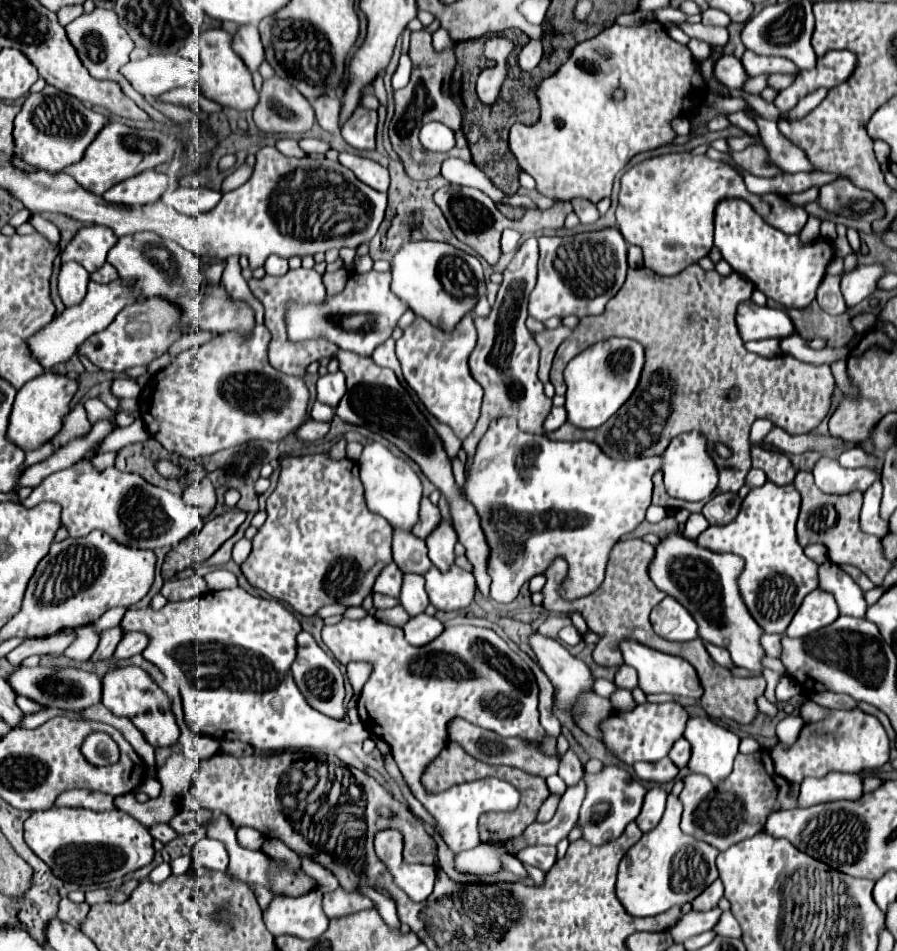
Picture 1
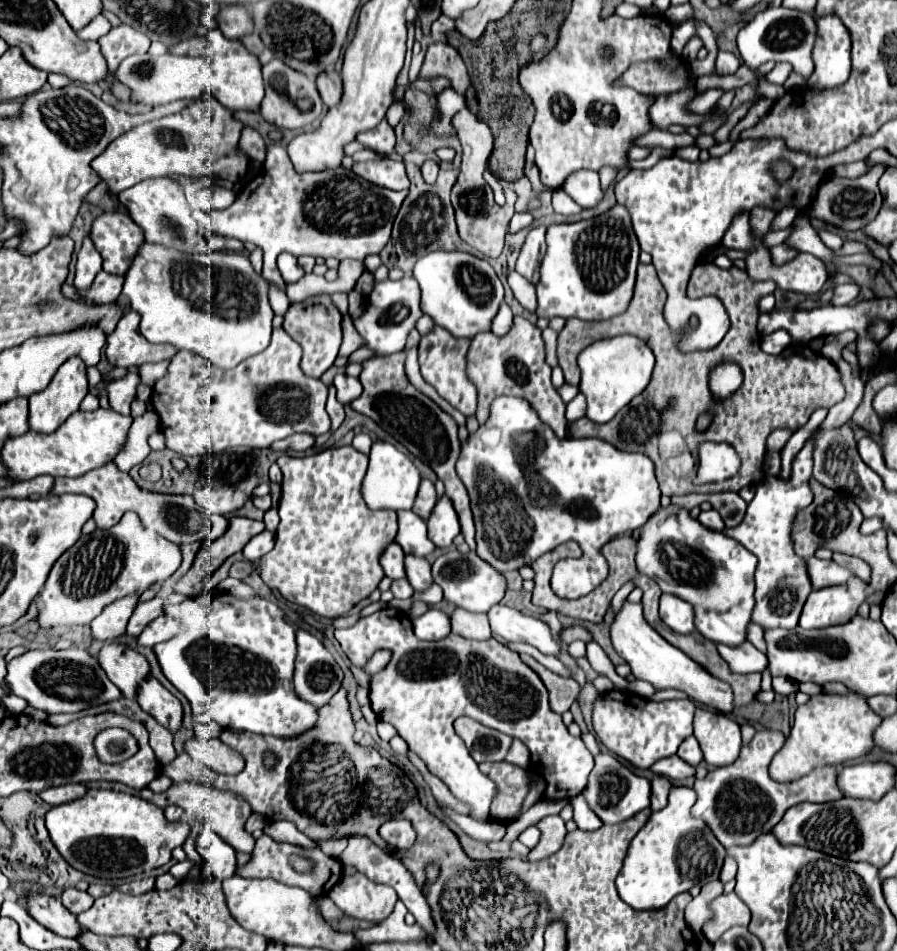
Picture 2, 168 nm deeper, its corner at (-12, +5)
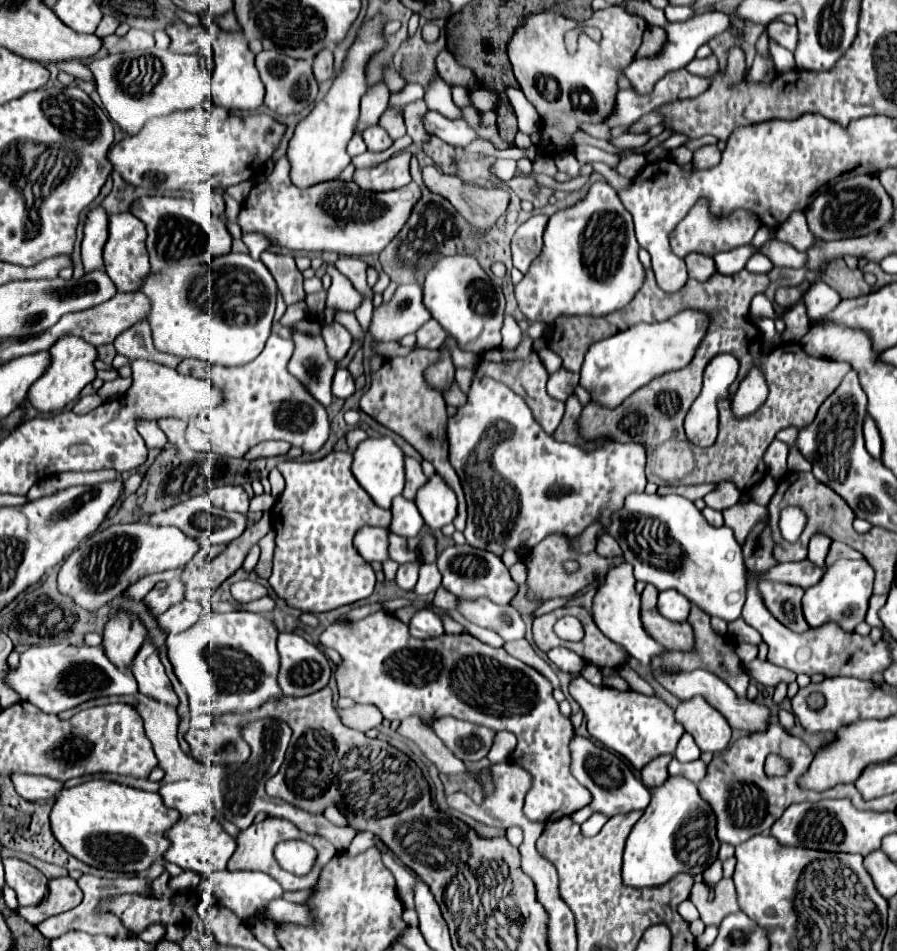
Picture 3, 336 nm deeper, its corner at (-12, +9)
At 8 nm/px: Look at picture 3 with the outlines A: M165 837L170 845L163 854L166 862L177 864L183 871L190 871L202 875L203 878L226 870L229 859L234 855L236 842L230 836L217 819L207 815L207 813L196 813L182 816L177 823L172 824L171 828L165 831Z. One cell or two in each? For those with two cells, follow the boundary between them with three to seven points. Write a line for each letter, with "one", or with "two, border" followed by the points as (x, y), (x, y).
A: one

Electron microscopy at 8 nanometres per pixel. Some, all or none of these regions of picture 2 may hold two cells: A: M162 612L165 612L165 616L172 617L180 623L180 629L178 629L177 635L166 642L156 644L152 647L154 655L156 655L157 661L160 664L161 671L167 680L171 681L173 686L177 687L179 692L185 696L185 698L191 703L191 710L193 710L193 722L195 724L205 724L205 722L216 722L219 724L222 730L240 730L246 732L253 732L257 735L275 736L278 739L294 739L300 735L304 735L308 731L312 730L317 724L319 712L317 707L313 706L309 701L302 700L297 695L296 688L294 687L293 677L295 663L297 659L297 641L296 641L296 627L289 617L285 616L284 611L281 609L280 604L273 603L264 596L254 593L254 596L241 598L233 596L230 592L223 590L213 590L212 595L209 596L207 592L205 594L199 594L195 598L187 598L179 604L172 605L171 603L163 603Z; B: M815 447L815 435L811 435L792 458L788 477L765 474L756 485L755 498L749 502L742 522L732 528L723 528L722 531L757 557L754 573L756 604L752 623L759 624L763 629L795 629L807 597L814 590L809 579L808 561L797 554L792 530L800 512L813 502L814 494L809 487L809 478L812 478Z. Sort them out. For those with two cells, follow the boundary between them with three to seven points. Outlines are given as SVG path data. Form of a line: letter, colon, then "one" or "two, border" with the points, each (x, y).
A: one
B: one

